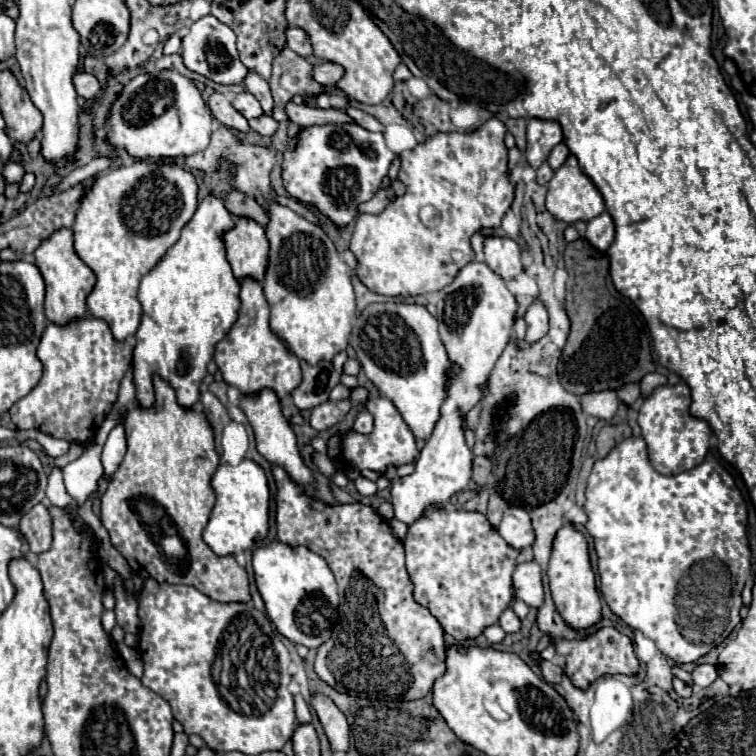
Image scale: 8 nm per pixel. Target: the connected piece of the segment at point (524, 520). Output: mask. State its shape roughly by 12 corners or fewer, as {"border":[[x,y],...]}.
{"border":[[508,507],[498,533],[516,551],[532,547],[524,507]]}

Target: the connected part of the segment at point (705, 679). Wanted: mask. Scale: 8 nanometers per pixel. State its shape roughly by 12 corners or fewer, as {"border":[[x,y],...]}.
{"border":[[698,665],[692,671],[696,687],[708,687],[718,671],[714,665]]}

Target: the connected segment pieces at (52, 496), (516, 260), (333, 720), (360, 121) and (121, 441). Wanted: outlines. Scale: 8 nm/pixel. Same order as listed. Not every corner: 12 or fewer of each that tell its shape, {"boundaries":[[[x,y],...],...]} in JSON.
{"boundaries":[[[52,467],[46,497],[62,509],[74,505],[62,469]],[[486,237],[484,261],[502,279],[522,273],[510,237]],[[322,693],[312,707],[332,751],[348,751],[350,727],[344,713]],[[346,107],[356,125],[368,131],[384,131],[384,125],[360,109]],[[124,419],[110,431],[104,449],[104,475],[112,477],[126,453]]]}

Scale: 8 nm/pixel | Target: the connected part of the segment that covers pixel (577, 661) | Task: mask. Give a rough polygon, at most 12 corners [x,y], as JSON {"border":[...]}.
{"border":[[614,627],[560,639],[566,675],[588,687],[606,673],[634,675],[632,641]]}

